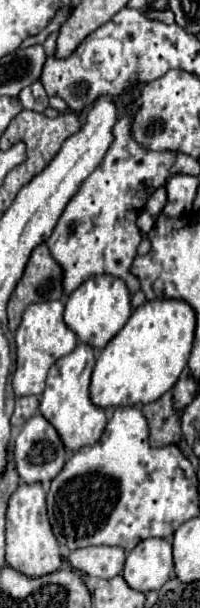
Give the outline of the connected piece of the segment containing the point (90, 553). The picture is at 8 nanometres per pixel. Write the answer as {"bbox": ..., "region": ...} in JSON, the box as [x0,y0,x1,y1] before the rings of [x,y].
{"bbox":[71,546,125,578],"region":[[[89,546],[71,552],[71,566],[87,576],[115,578],[123,572],[125,552],[117,546]]]}

